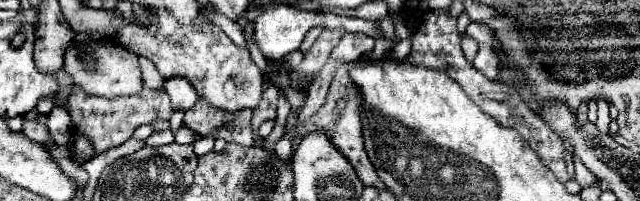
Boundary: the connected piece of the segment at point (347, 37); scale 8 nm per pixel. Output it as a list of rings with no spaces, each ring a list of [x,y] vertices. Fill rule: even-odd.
[[[346,32],[338,46],[334,48],[328,64],[332,68],[340,68],[348,60],[356,60],[360,54],[369,55],[375,44],[375,39],[363,33]]]

